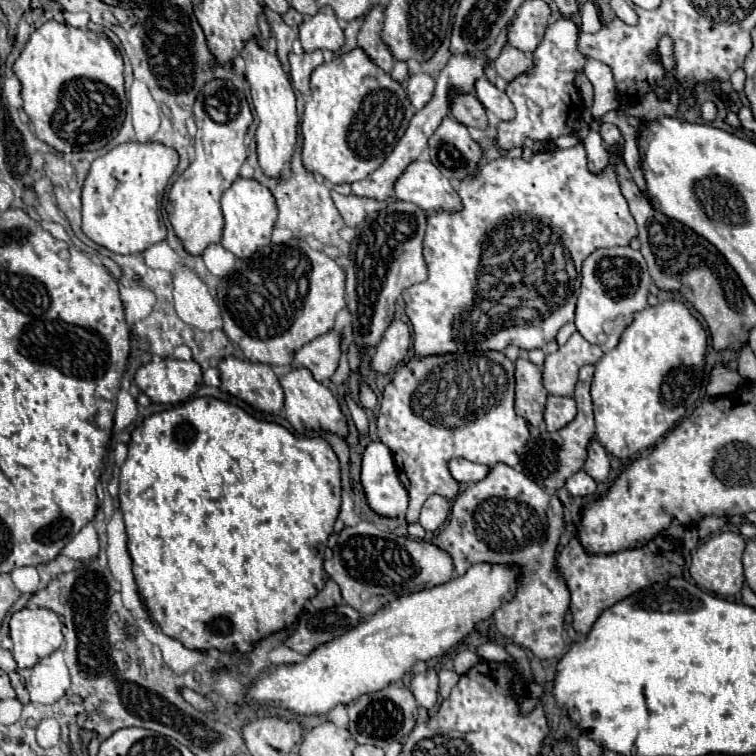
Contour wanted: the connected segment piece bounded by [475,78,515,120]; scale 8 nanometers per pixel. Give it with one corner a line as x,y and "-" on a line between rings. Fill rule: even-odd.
479,78
477,86
475,86
475,94
479,98
479,102
491,110
499,120
511,120
515,116
513,104
509,100
509,96
499,90
497,86
493,86
487,78

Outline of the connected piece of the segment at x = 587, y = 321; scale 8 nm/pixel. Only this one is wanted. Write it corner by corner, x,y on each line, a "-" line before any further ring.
613,246
599,248
583,262
583,282
581,294
575,310
575,326
579,334
591,342
601,346
603,350
611,350
621,340
625,326
633,322
633,314
645,310
649,296
651,276
647,270
647,262
639,250
631,246

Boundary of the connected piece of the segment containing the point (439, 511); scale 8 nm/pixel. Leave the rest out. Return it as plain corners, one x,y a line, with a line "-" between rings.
433,494
421,508
419,524
425,528
425,532
435,532
447,520
447,514
449,514
449,502
443,496

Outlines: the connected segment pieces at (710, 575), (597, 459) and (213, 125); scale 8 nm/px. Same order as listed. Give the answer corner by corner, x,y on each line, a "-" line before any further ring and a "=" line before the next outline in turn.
724,530
711,536
693,554
693,562
689,566
691,578
695,580
695,584
701,590
707,590
707,592
713,592
713,594
719,594
719,596
735,596
745,582
743,562
741,562
743,550
745,550
745,540
737,532
=
593,438
593,440
589,442
589,450
587,450
587,452
589,452
589,454
587,454
587,460
585,460
583,470
585,470
591,478
595,478
597,482
605,480
605,478
609,476
609,456
607,456
605,448
597,442
597,438
=
231,80
207,82
195,100
193,112
197,122
195,160
175,180
169,192
167,214
183,248
191,256
201,256
209,244
221,242
221,230
225,226
221,214
221,196
239,178
239,168
247,158
245,134
253,122
253,116
243,90

